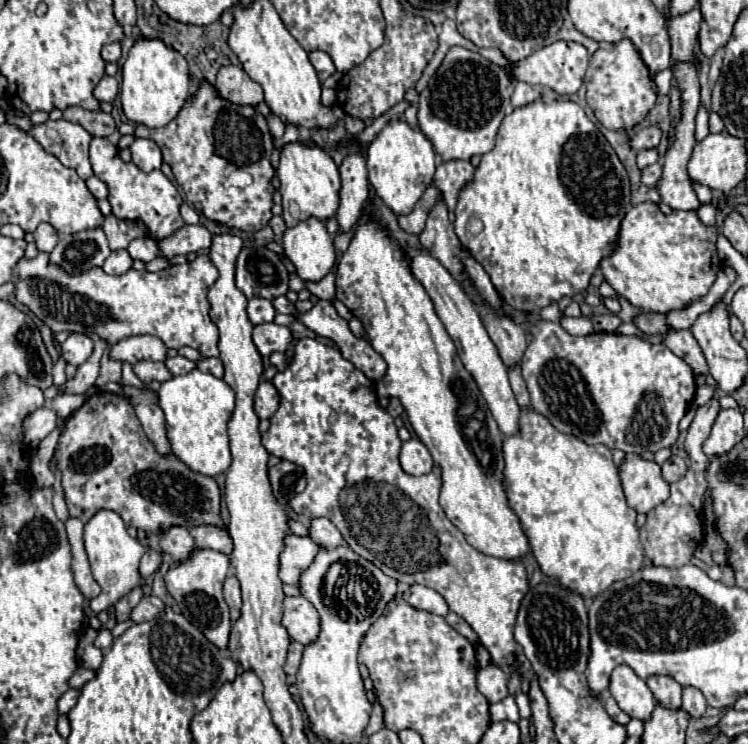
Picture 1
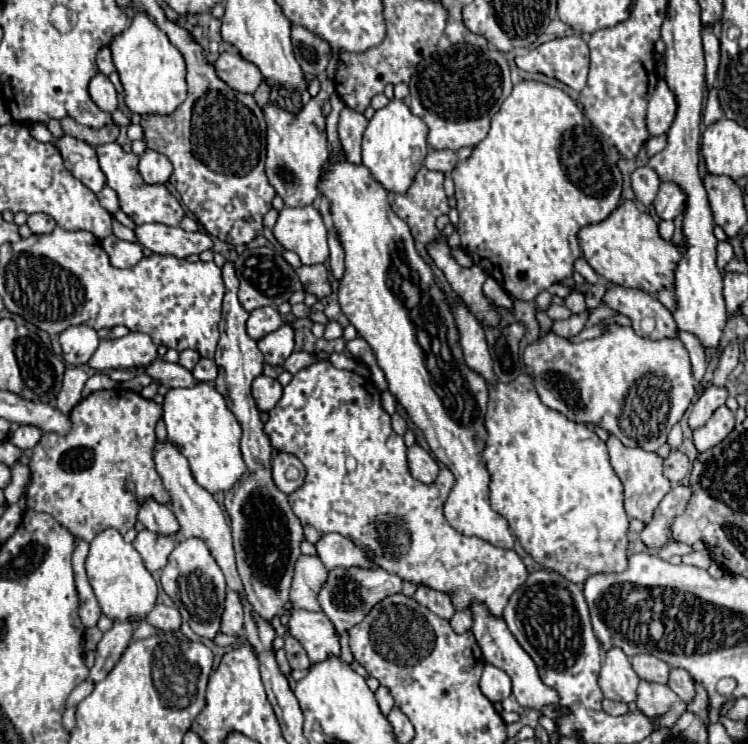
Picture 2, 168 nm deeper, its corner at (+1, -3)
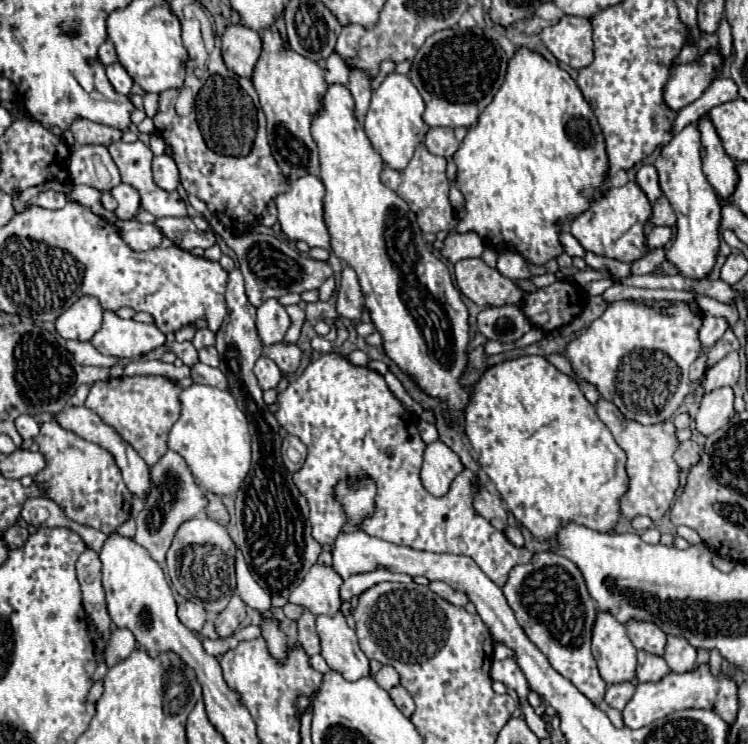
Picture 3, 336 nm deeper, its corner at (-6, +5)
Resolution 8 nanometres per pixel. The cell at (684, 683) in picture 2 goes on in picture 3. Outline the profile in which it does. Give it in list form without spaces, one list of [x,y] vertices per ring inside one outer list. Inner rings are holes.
[[[668,638],[664,660],[672,672],[684,674],[684,672],[694,670],[696,650],[692,646],[688,646],[688,642],[684,642],[684,638]]]

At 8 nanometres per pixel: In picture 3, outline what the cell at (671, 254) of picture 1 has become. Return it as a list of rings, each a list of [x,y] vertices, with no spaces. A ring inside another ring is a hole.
[[[628,182],[622,188],[612,186],[604,198],[596,200],[584,214],[580,214],[580,218],[572,220],[572,234],[588,252],[632,264],[648,252],[654,252],[654,248],[648,246],[644,234],[644,224],[650,216],[650,200],[636,182]]]

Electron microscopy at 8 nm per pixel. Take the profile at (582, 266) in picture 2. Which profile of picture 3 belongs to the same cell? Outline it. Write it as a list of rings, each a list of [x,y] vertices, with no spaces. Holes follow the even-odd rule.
[[[564,230],[564,234],[560,234],[560,242],[564,242],[564,250],[566,250],[566,254],[584,258],[586,250],[580,246],[580,242],[572,236],[572,232],[570,232],[570,230]]]

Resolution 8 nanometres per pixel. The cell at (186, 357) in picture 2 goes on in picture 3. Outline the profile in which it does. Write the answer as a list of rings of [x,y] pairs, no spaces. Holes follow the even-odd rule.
[[[200,328],[200,330],[196,332],[192,344],[194,344],[196,350],[202,350],[204,346],[212,346],[212,344],[214,344],[214,334],[212,334],[208,328]]]

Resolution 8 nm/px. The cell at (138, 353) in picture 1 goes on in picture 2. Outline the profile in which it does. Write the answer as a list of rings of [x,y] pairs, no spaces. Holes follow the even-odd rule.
[[[129,332],[123,338],[103,338],[87,364],[105,372],[111,368],[149,366],[149,362],[153,362],[157,356],[157,346],[149,334]]]

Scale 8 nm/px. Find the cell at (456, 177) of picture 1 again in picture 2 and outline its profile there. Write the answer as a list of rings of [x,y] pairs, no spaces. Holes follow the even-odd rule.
[[[429,150],[423,164],[429,170],[437,170],[437,172],[447,174],[457,166],[457,162],[459,162],[459,158],[457,158],[457,154],[453,150]]]

